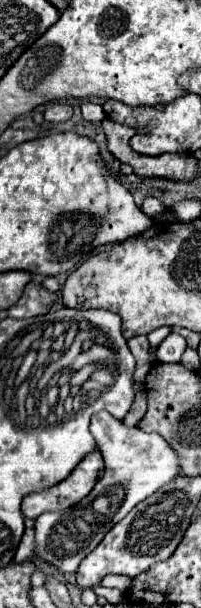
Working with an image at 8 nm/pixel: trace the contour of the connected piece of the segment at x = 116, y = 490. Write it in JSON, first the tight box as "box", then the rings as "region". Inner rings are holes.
{"box":[35,412,181,572],"region":[[[99,412],[91,420],[91,432],[99,444],[105,460],[105,470],[93,492],[79,504],[61,512],[47,512],[35,520],[37,552],[43,560],[57,566],[61,572],[75,572],[89,552],[95,550],[99,540],[117,524],[133,506],[155,494],[161,486],[169,484],[181,474],[179,456],[157,432],[143,432],[127,428],[107,412]]]}

